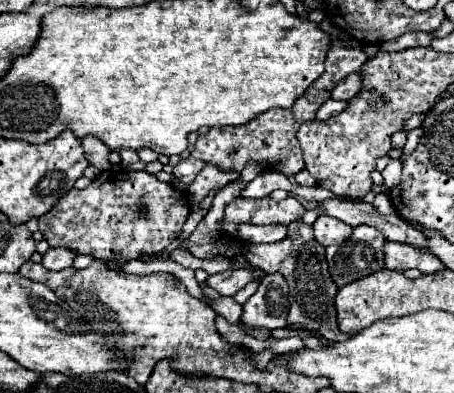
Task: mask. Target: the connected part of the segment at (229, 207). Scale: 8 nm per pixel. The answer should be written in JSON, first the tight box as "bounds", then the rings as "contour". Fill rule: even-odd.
{"bounds":[222,196,304,238],"contour":[[[288,196],[280,202],[272,198],[234,198],[224,208],[222,232],[226,238],[238,238],[236,230],[240,224],[290,224],[302,216],[304,208],[294,198]]]}

